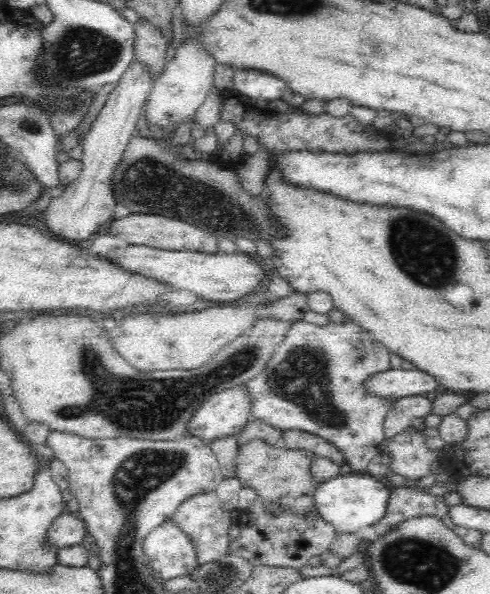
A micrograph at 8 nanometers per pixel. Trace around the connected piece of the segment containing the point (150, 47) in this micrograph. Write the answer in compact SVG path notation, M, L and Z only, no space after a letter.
M143 17L132 23L135 31L134 59L152 70L151 77L155 80L166 66L165 53L168 40L153 23Z

